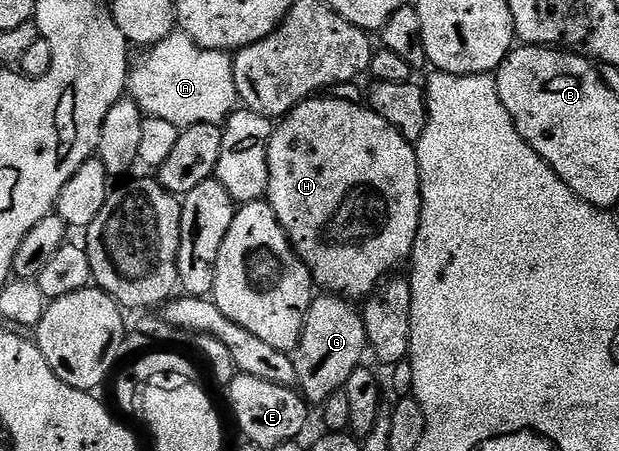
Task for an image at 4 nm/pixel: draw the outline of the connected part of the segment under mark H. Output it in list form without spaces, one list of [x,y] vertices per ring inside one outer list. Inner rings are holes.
[[[330,97],[306,99],[304,103],[294,107],[274,126],[273,136],[269,138],[269,148],[267,149],[267,173],[269,176],[267,177],[265,199],[271,205],[275,217],[279,217],[279,225],[283,225],[295,253],[303,261],[303,265],[311,273],[314,284],[322,292],[336,295],[346,301],[358,301],[357,299],[361,298],[364,300],[381,286],[386,277],[392,276],[396,272],[393,270],[404,259],[406,262],[412,256],[421,220],[421,178],[419,177],[417,149],[414,144],[406,141],[403,133],[399,133],[399,129],[395,129],[395,125],[387,125],[387,121],[383,121],[383,117],[370,111],[368,106],[335,100]]]

